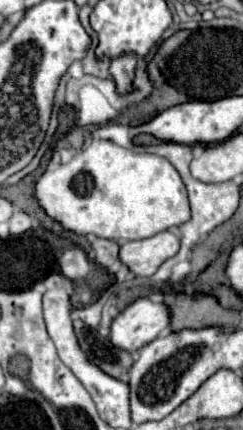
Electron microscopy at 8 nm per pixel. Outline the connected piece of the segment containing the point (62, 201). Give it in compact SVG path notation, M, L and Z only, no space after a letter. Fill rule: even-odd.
M91 140L71 162L47 170L35 184L35 196L63 228L115 242L143 240L191 218L185 184L169 160L127 150L111 140Z

